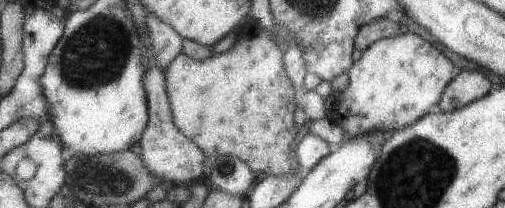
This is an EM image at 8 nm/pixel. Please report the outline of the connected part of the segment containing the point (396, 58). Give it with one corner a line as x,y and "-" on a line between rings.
417,34
377,40
346,71
350,77
348,88
336,97
336,108
329,110
329,118
343,128
345,139
380,130
389,134
437,110
453,69
451,60

